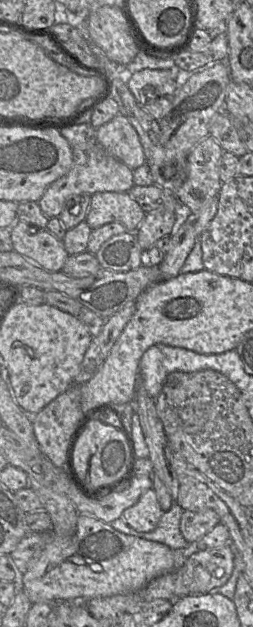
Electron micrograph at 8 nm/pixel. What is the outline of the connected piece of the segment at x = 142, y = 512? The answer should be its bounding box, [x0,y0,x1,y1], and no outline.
[120,488,163,533]

